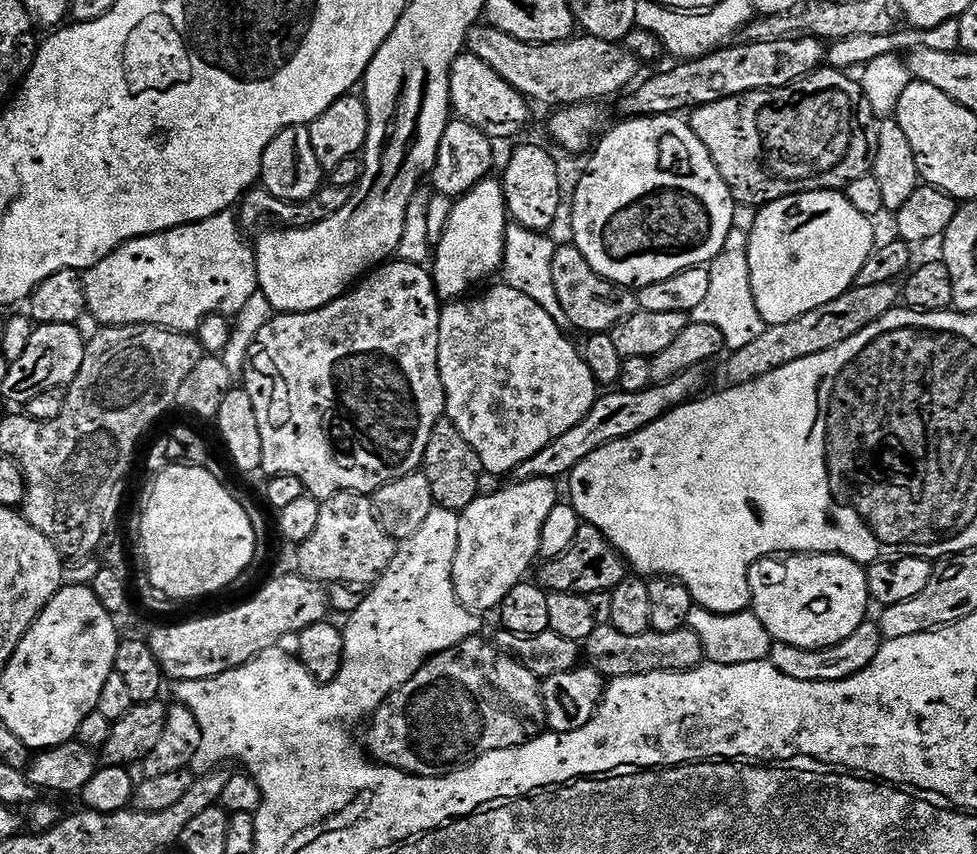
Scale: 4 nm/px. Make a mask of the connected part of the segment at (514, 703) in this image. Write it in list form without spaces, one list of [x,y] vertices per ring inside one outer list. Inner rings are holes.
[[[479,635],[472,636],[469,640],[462,641],[457,648],[451,648],[438,653],[437,656],[432,656],[420,667],[418,674],[414,674],[414,678],[410,678],[410,682],[403,684],[398,691],[392,692],[380,703],[379,708],[372,713],[366,724],[366,727],[368,727],[368,748],[366,744],[366,752],[375,763],[387,764],[389,768],[400,768],[411,776],[447,776],[448,773],[456,771],[457,768],[472,764],[479,756],[485,756],[494,750],[516,748],[519,744],[533,740],[535,736],[541,735],[545,731],[546,721],[544,719],[544,694],[541,677],[534,675],[519,660],[501,652],[491,639],[480,639]]]

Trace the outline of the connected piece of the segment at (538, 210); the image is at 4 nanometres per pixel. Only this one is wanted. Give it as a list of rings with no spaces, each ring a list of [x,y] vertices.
[[[524,144],[513,150],[504,168],[502,183],[509,217],[531,232],[547,233],[560,212],[560,172],[556,169],[555,158],[536,144]]]

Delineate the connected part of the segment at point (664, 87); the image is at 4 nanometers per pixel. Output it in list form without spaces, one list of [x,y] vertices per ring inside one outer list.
[[[789,36],[788,39],[778,42],[739,43],[721,46],[715,52],[708,52],[694,60],[673,63],[676,64],[673,68],[668,68],[665,72],[650,77],[649,80],[641,79],[623,97],[625,100],[620,104],[621,110],[624,111],[623,115],[635,118],[684,114],[693,108],[718,102],[722,98],[754,90],[781,88],[798,78],[809,76],[825,63],[825,41],[818,40],[815,36]]]

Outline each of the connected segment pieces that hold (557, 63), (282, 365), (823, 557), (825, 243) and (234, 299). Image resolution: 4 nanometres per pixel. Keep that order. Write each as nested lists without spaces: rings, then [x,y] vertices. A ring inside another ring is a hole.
[[[480,22],[469,27],[466,48],[482,58],[490,70],[502,74],[502,78],[506,78],[506,82],[510,82],[510,86],[528,97],[529,101],[536,103],[537,100],[551,106],[603,101],[603,96],[623,93],[642,71],[636,55],[626,51],[623,43],[611,44],[587,34],[553,44],[531,44],[518,42],[518,38],[510,38],[510,34],[502,34],[502,30]]]
[[[397,259],[395,262],[379,265],[355,285],[354,291],[345,292],[343,296],[318,310],[273,315],[272,320],[262,326],[258,338],[254,338],[254,346],[250,346],[242,377],[242,386],[250,394],[250,402],[254,402],[254,414],[258,417],[258,430],[262,434],[261,469],[268,476],[294,474],[294,478],[302,481],[305,493],[321,502],[329,496],[337,496],[339,492],[375,494],[382,486],[417,471],[424,462],[426,442],[430,442],[430,430],[434,430],[434,426],[446,412],[444,387],[438,370],[441,307],[442,300],[436,294],[436,283],[432,281],[431,271],[419,264]]]
[[[788,554],[783,558],[757,560],[752,565],[752,571],[748,573],[748,584],[752,588],[751,611],[755,612],[758,622],[762,622],[762,626],[766,626],[766,630],[772,635],[773,641],[786,642],[790,646],[798,646],[799,648],[829,648],[846,638],[850,638],[850,634],[854,634],[854,630],[858,630],[858,626],[865,623],[867,616],[864,615],[868,612],[868,604],[870,605],[867,571],[850,558],[839,554]]]
[[[840,190],[799,192],[793,196],[778,198],[759,209],[754,230],[748,233],[746,251],[754,302],[765,325],[794,322],[794,318],[802,318],[802,314],[810,314],[810,310],[818,310],[818,306],[834,302],[834,298],[853,287],[858,278],[858,270],[862,270],[878,240],[872,224],[869,217],[858,214],[858,210],[850,206]]]
[[[226,211],[193,224],[183,224],[165,232],[134,238],[118,246],[118,250],[83,273],[88,303],[86,312],[93,315],[101,326],[153,324],[185,334],[195,333],[208,316],[219,314],[225,318],[235,318],[260,287],[256,253],[253,245],[244,241],[243,235],[245,233],[239,219],[231,211]]]

